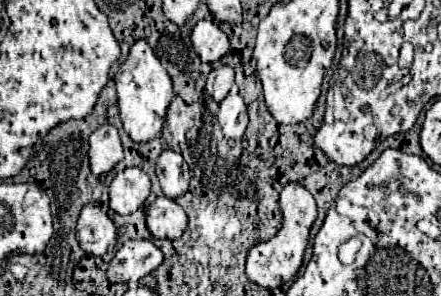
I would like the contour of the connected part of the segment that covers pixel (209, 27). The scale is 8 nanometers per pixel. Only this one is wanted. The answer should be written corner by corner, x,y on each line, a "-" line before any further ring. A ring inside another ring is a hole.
198,21
192,29
192,45
204,63
216,63
230,51
230,41
214,21

